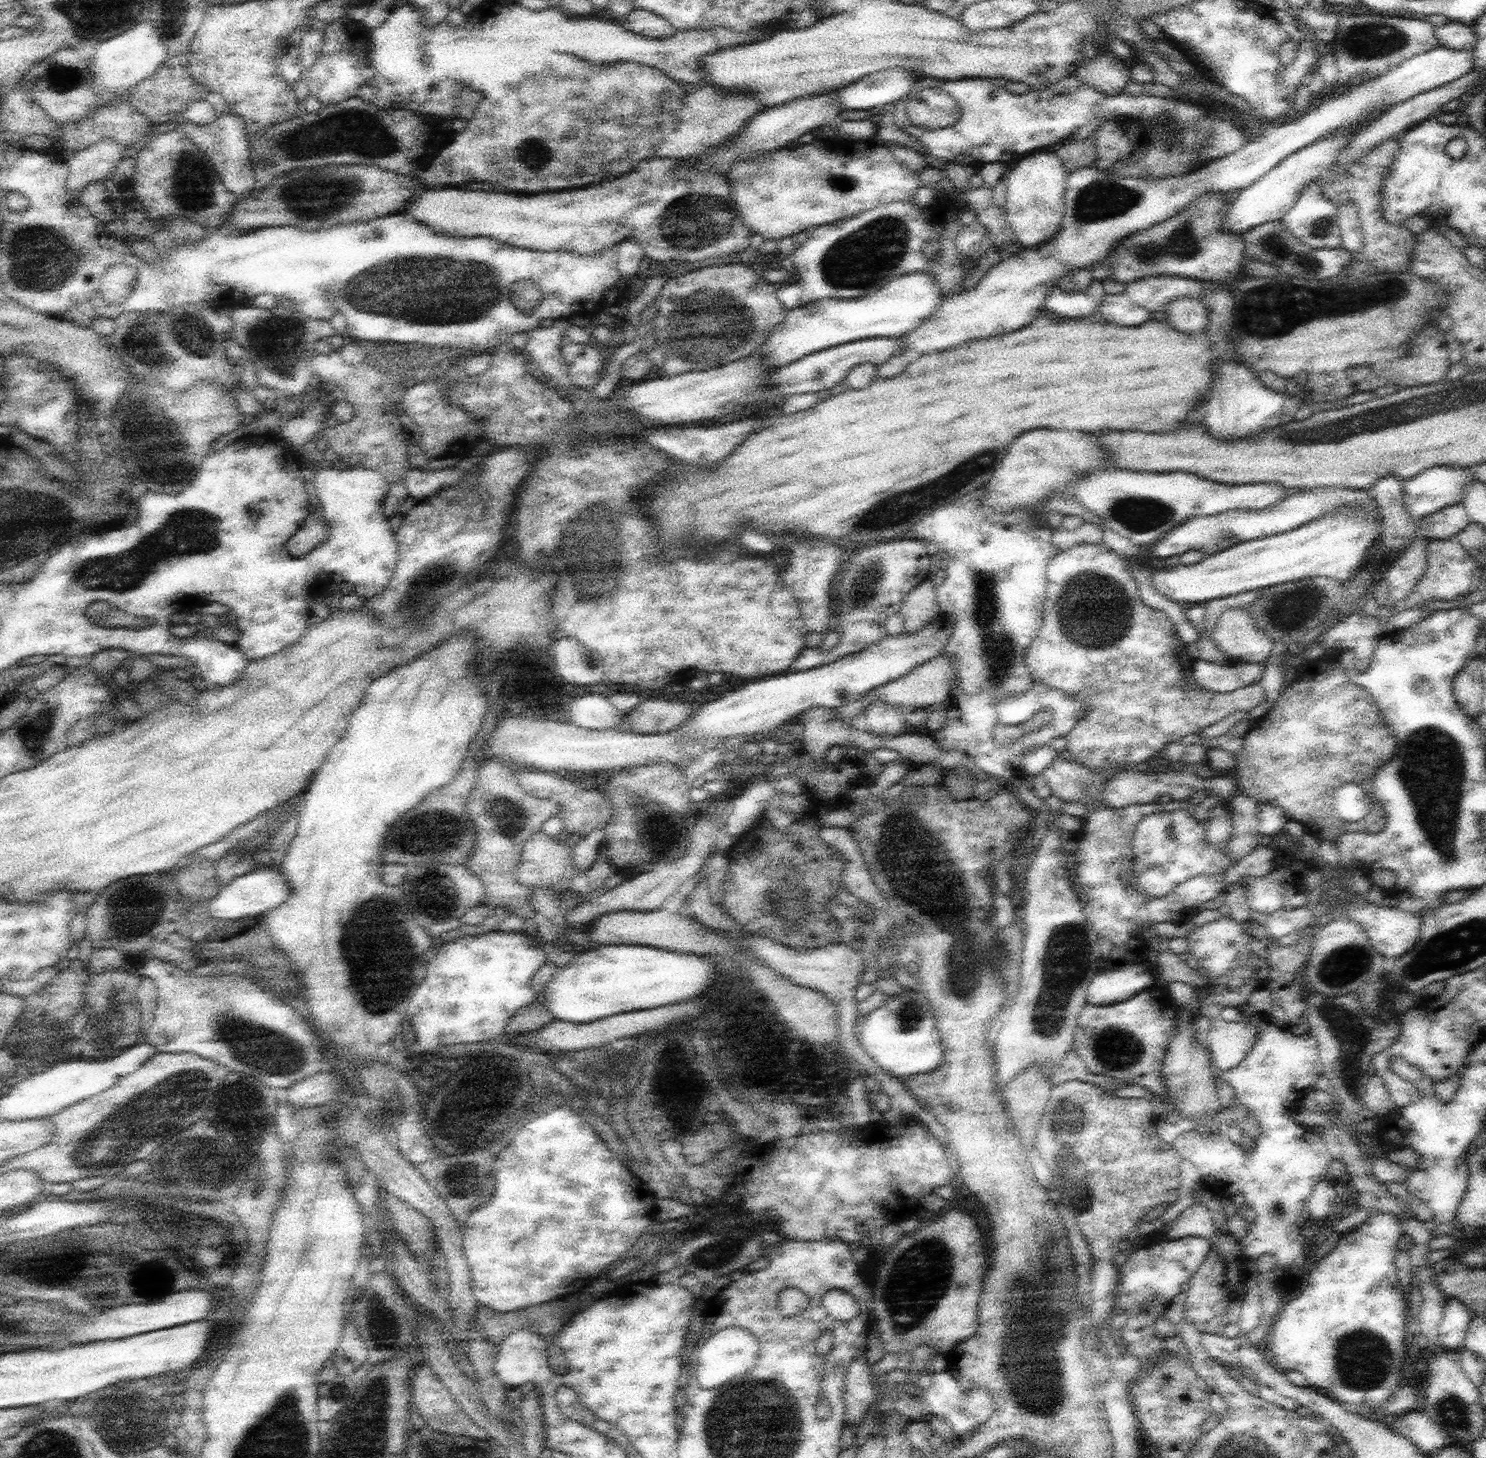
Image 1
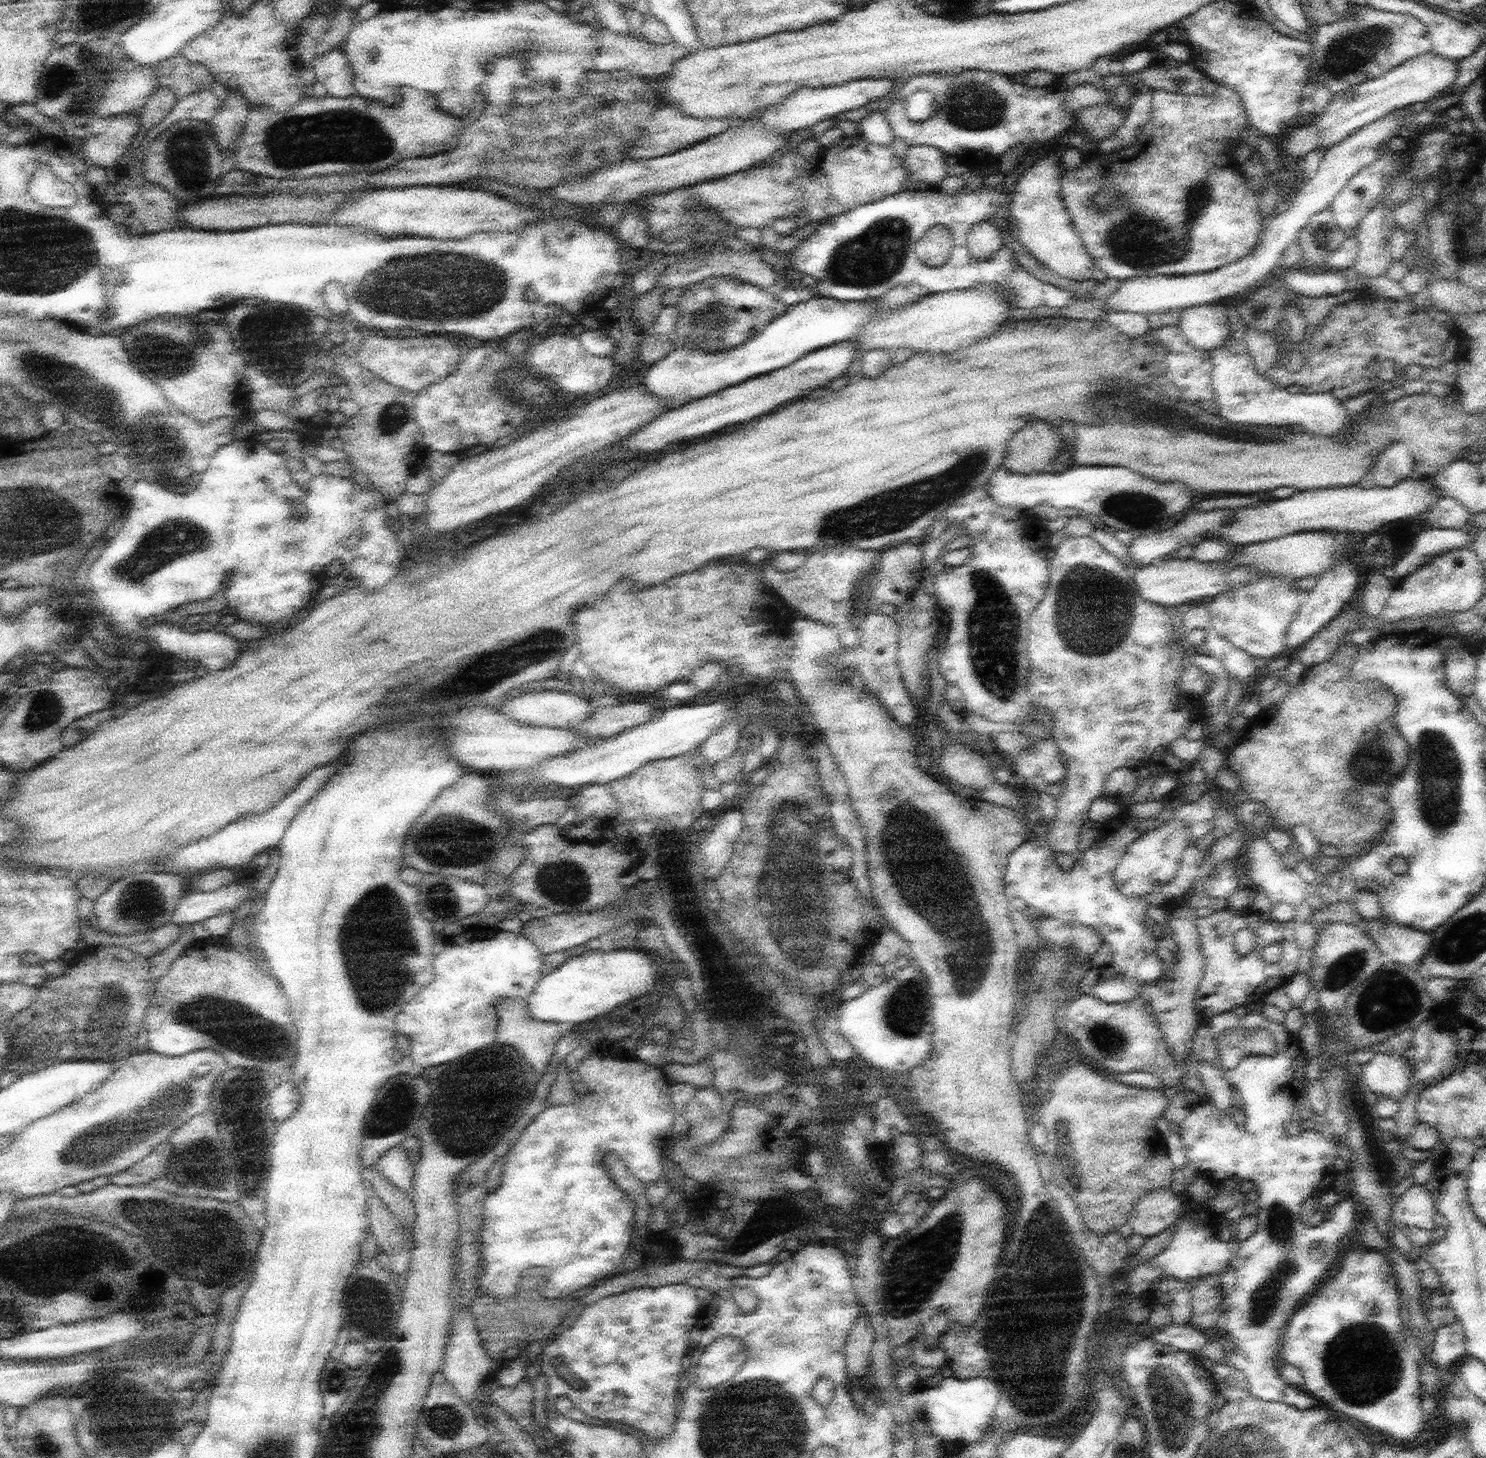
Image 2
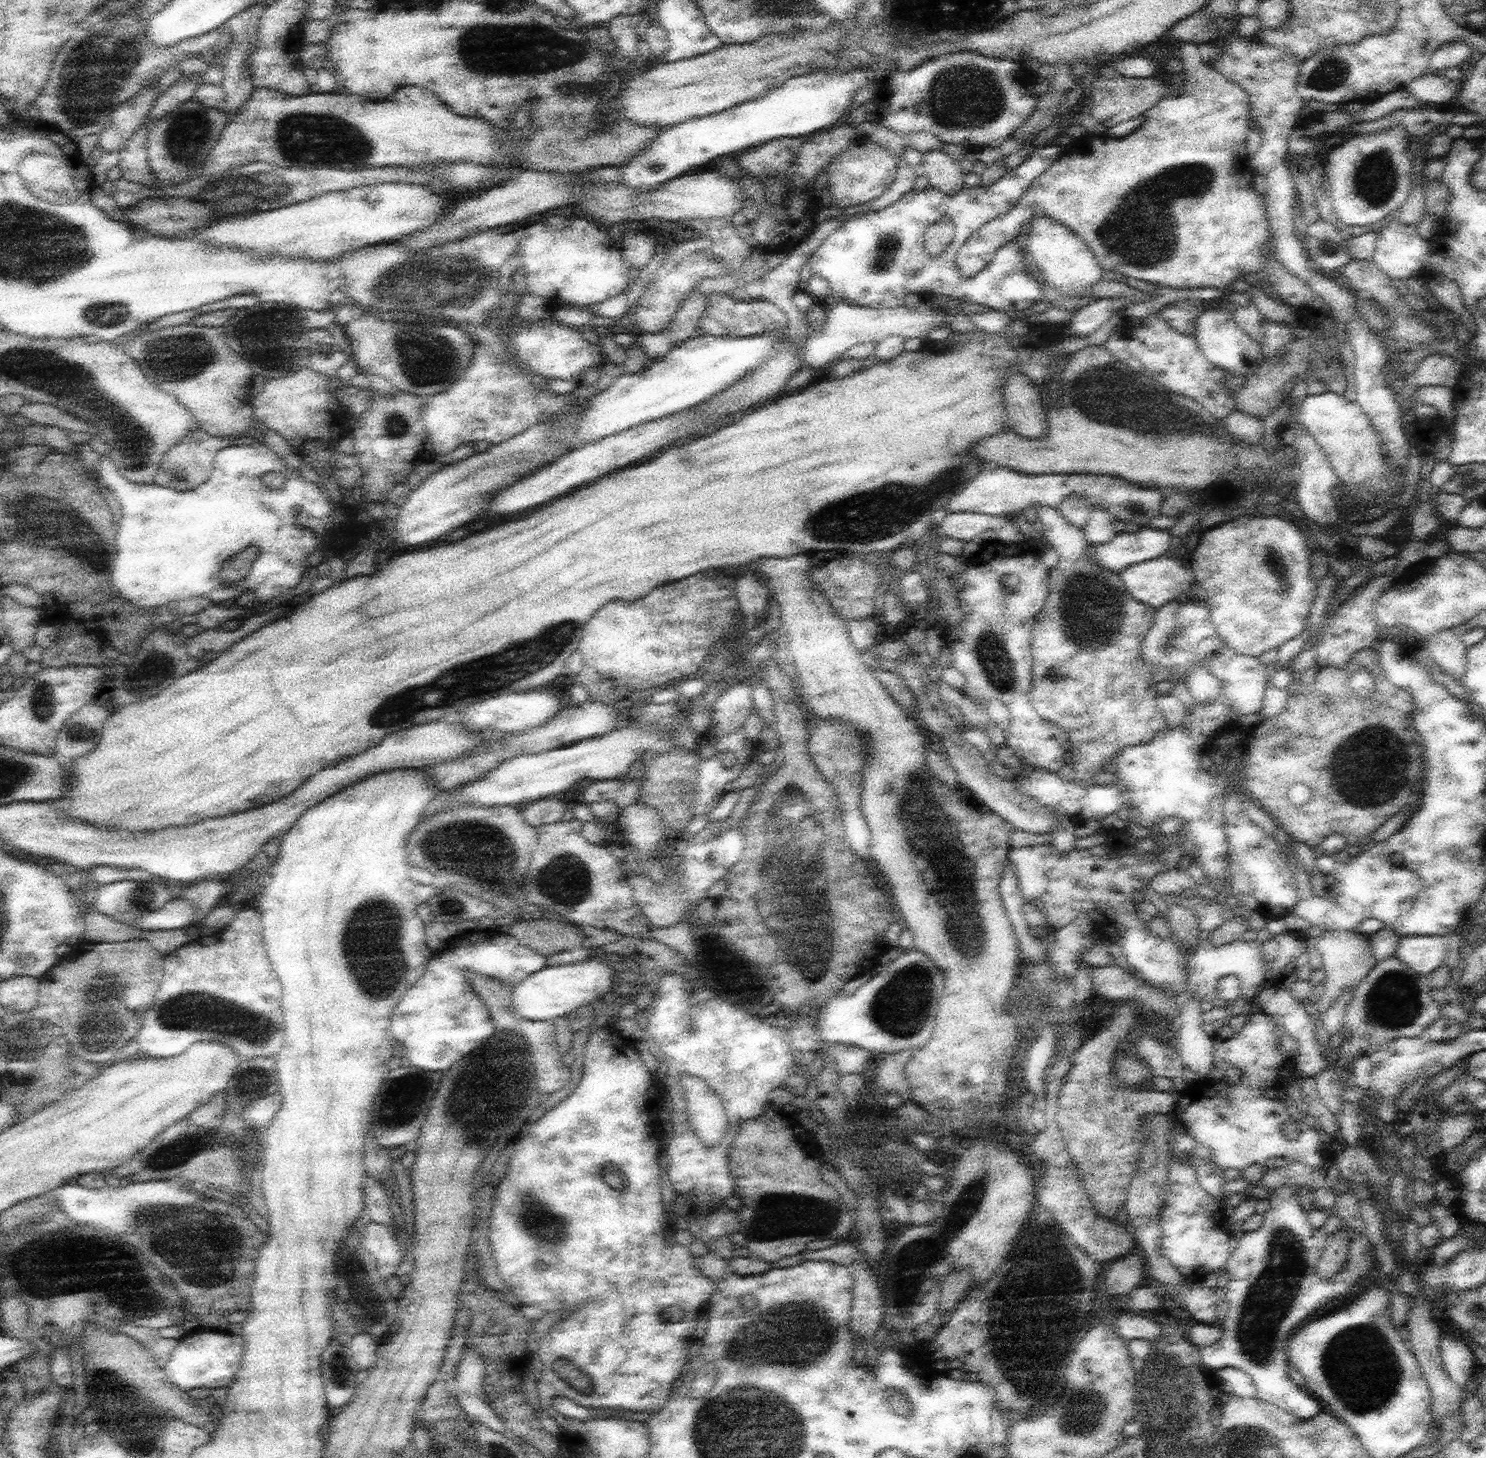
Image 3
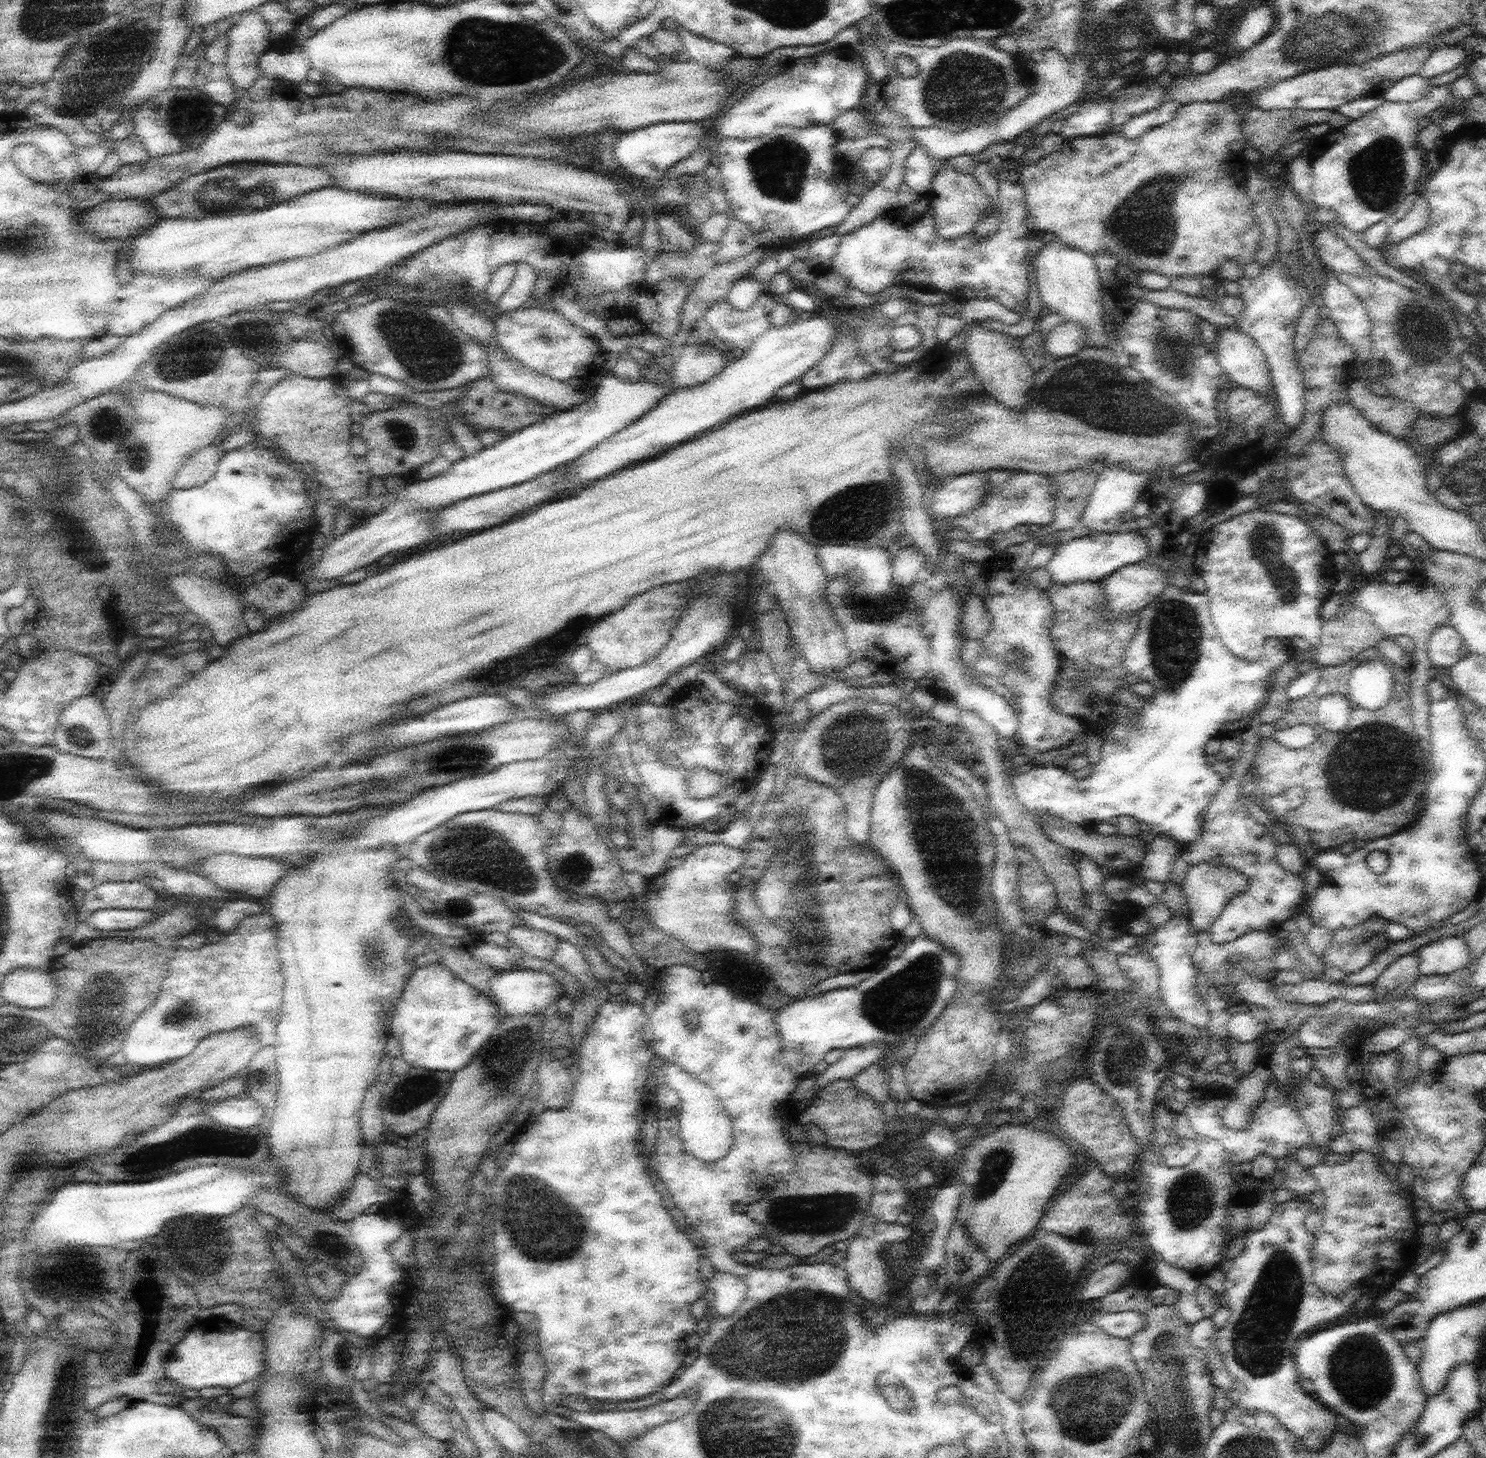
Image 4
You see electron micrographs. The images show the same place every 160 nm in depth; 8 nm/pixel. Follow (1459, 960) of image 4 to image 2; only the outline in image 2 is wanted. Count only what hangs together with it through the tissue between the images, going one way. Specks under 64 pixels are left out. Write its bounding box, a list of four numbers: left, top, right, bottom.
[1363,917,1433,964]

